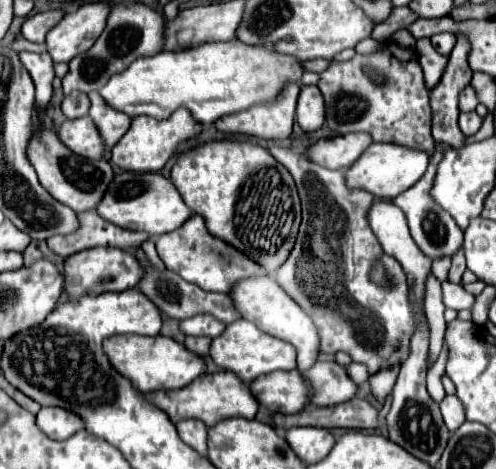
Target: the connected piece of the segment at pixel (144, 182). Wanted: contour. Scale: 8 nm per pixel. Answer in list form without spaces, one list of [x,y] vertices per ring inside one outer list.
[[[118,173],[98,203],[96,213],[122,229],[144,231],[152,237],[178,229],[192,215],[172,181],[160,173]]]

